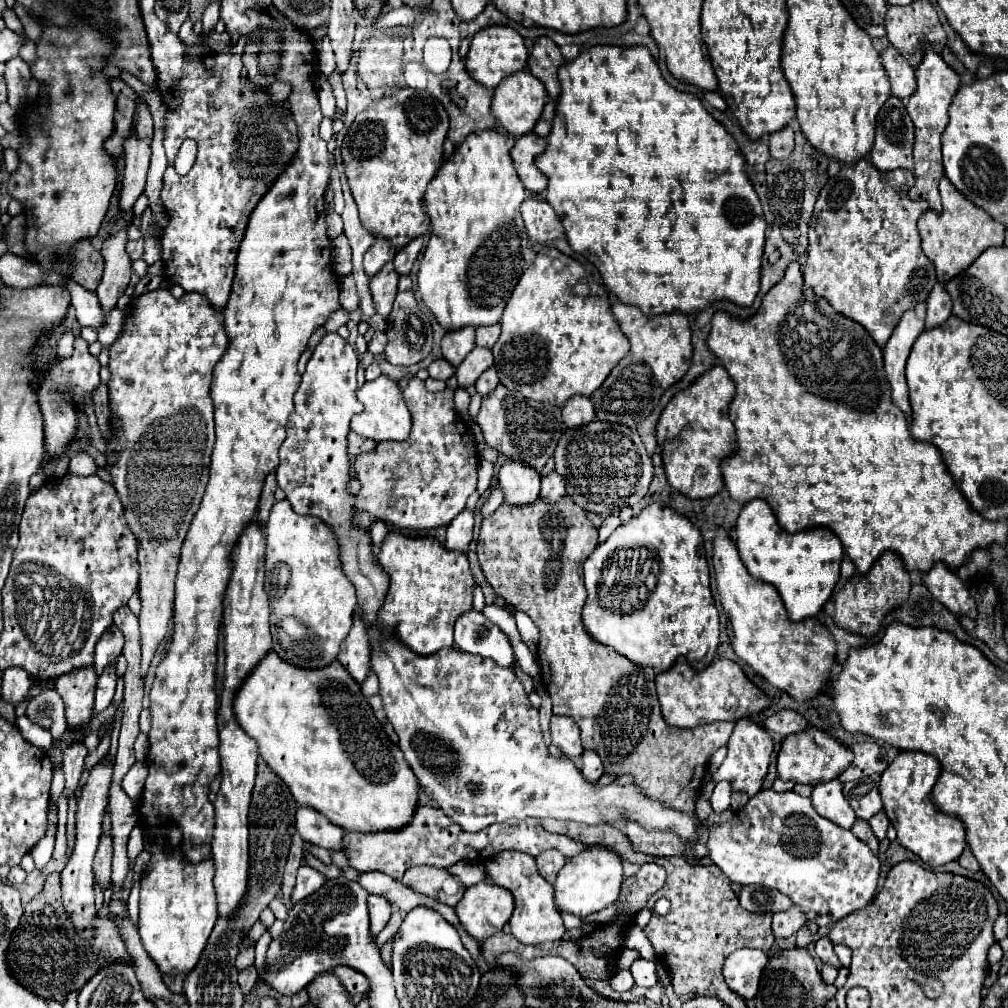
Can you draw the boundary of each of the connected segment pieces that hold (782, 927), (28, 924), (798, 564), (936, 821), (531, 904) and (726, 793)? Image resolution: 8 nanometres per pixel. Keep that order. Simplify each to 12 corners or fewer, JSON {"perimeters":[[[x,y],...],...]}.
{"perimeters":[[[798,906],[772,914],[776,938],[788,938],[806,924]],[[58,874],[24,908],[8,970],[64,1002],[96,972],[132,964],[116,924],[82,940]],[[766,500],[736,522],[748,572],[790,620],[816,616],[844,550],[828,528],[790,534]],[[900,752],[880,780],[898,842],[928,866],[966,848],[936,808],[940,762]],[[502,852],[488,878],[510,890],[512,934],[522,944],[566,932],[554,886],[532,856]],[[720,780],[710,796],[716,812],[730,808],[732,786]]]}

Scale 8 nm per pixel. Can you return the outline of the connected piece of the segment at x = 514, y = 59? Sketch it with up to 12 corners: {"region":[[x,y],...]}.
{"region":[[514,28],[472,38],[466,70],[494,90],[526,70],[528,48]]}

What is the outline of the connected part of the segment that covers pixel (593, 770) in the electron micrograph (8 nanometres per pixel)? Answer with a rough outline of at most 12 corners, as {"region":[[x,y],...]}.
{"region":[[584,750],[582,774],[598,782],[604,774],[602,760],[596,752]]}

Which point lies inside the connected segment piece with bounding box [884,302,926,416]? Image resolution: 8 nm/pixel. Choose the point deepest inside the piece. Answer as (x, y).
(896, 351)

